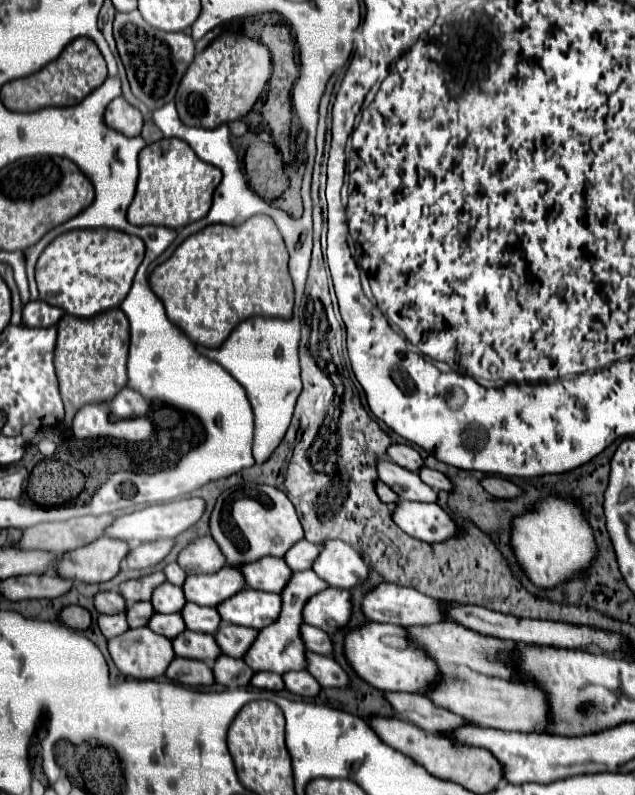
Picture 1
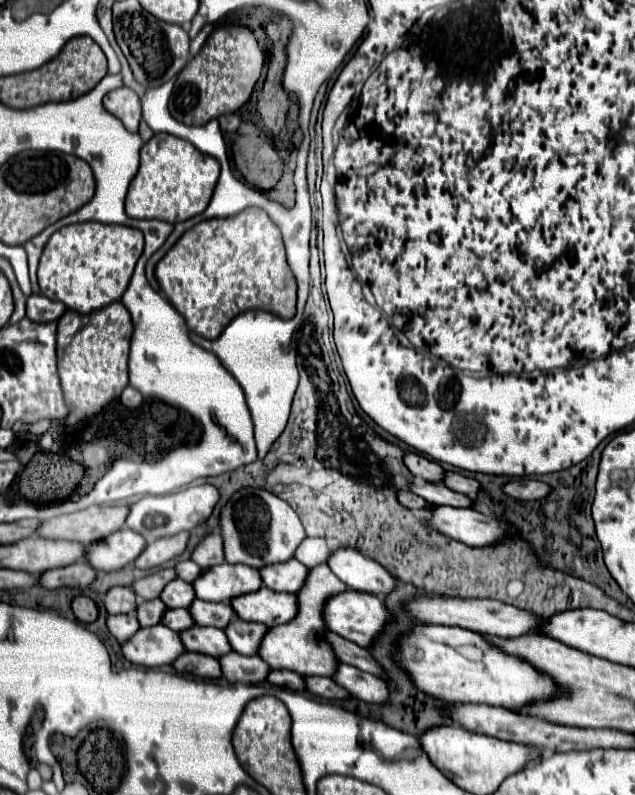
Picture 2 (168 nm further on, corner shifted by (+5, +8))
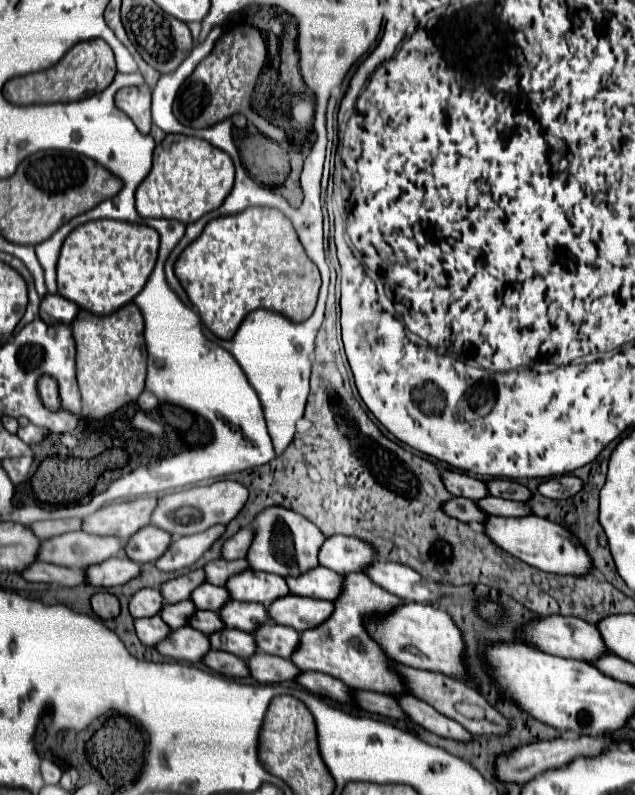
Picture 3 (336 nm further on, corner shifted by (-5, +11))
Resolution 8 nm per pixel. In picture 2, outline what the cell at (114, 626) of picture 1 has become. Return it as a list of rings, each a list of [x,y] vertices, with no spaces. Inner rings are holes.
[[[134,612],[122,614],[122,616],[108,616],[108,618],[106,618],[106,624],[108,624],[110,634],[112,634],[118,642],[128,640],[128,638],[140,628]]]

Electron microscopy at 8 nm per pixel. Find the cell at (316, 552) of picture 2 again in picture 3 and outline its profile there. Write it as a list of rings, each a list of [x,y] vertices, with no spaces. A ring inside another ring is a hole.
[[[332,535],[324,541],[320,549],[320,565],[344,575],[344,573],[364,573],[376,561],[376,549],[358,541],[358,537],[348,535]]]

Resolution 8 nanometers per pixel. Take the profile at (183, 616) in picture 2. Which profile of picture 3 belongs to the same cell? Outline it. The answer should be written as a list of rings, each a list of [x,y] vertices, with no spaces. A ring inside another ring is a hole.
[[[196,611],[190,619],[190,625],[206,635],[212,635],[224,627],[224,621],[220,621],[220,615],[216,611]]]

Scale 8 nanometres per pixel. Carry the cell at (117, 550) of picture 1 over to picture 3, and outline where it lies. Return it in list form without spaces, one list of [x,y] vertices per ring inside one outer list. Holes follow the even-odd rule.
[[[148,525],[146,529],[140,529],[124,547],[126,557],[130,557],[136,563],[154,563],[162,557],[162,553],[172,543],[172,535],[166,531],[160,531],[158,527]]]

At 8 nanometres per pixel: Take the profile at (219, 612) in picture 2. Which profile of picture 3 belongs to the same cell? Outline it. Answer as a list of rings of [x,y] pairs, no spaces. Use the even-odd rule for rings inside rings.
[[[228,601],[220,609],[220,617],[226,623],[226,627],[242,629],[246,633],[252,633],[254,629],[258,629],[262,623],[266,623],[270,619],[268,609],[264,605],[242,603],[242,601]]]

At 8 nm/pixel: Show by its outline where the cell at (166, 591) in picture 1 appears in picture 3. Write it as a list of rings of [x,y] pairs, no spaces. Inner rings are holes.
[[[202,583],[198,589],[194,589],[192,597],[190,597],[196,605],[196,609],[222,609],[222,605],[226,605],[226,601],[230,601],[230,593],[224,587],[216,587],[212,583]]]

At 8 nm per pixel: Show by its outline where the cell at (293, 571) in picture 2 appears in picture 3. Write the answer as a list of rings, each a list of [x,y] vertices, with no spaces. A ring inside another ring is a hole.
[[[316,567],[300,577],[288,577],[286,583],[294,595],[336,601],[344,587],[344,577],[326,567]]]

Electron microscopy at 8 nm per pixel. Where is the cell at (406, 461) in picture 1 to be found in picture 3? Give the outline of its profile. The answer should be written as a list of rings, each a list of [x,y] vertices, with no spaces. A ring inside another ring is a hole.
[[[444,471],[442,473],[444,477],[444,485],[446,489],[456,495],[456,497],[466,497],[466,499],[472,499],[472,501],[480,501],[484,497],[488,497],[488,489],[482,481],[474,479],[474,477],[468,477],[464,473],[456,473],[456,471]]]

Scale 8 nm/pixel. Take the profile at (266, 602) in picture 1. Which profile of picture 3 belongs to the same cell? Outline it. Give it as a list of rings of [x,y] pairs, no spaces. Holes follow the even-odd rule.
[[[288,595],[280,601],[274,601],[268,609],[270,619],[274,619],[280,625],[288,625],[296,631],[306,631],[322,625],[332,615],[334,603],[324,599],[308,599],[308,597],[296,597]]]

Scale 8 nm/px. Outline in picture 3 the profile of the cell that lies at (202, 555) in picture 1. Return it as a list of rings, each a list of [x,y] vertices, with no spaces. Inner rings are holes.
[[[246,527],[246,529],[240,529],[234,537],[230,537],[226,543],[224,543],[224,549],[222,549],[222,555],[224,559],[232,561],[232,559],[240,559],[240,557],[246,557],[250,545],[252,545],[252,537],[254,537],[254,529]]]

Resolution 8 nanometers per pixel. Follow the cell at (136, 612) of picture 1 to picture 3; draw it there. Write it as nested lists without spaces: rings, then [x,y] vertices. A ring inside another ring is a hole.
[[[180,601],[176,605],[166,605],[160,611],[160,617],[172,627],[172,629],[180,629],[184,625],[188,625],[188,619],[196,613],[196,605],[192,601]]]

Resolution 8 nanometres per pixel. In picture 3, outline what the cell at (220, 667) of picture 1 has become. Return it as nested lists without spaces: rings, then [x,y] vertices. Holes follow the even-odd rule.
[[[258,651],[248,659],[248,667],[252,671],[252,677],[260,683],[282,683],[296,679],[302,671],[284,657],[274,657],[268,653]]]

